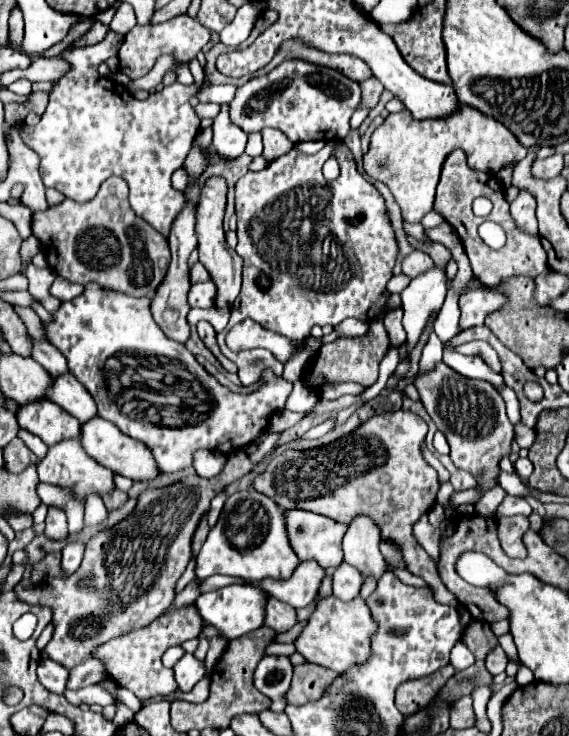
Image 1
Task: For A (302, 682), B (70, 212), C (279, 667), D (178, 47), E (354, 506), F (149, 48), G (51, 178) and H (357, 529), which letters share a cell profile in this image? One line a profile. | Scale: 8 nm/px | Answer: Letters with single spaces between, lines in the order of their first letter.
A
B
C
D F
E
G
H

